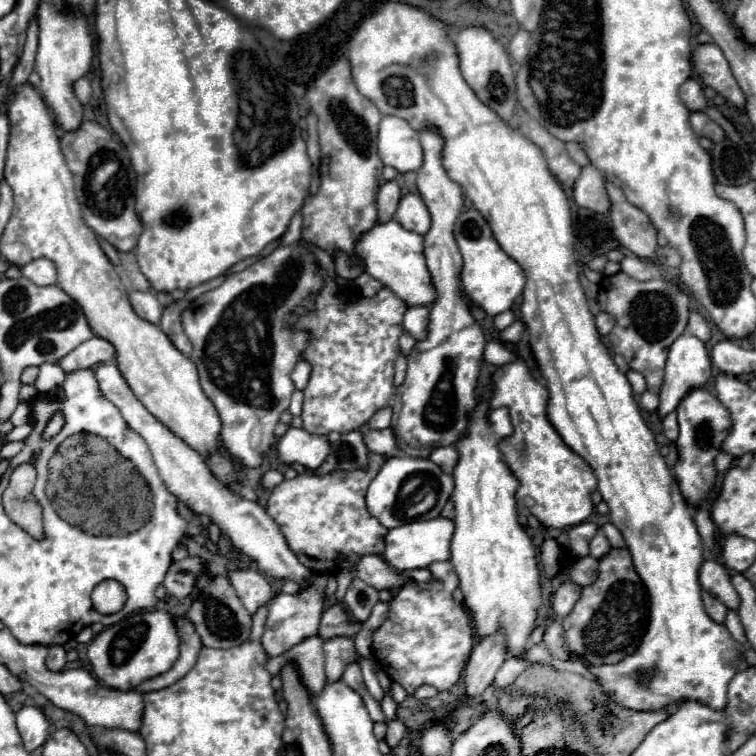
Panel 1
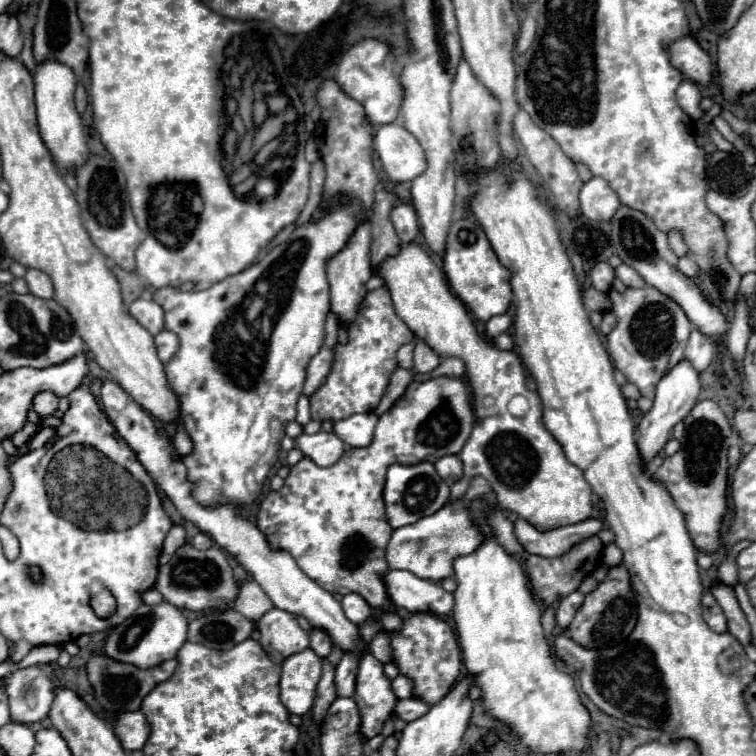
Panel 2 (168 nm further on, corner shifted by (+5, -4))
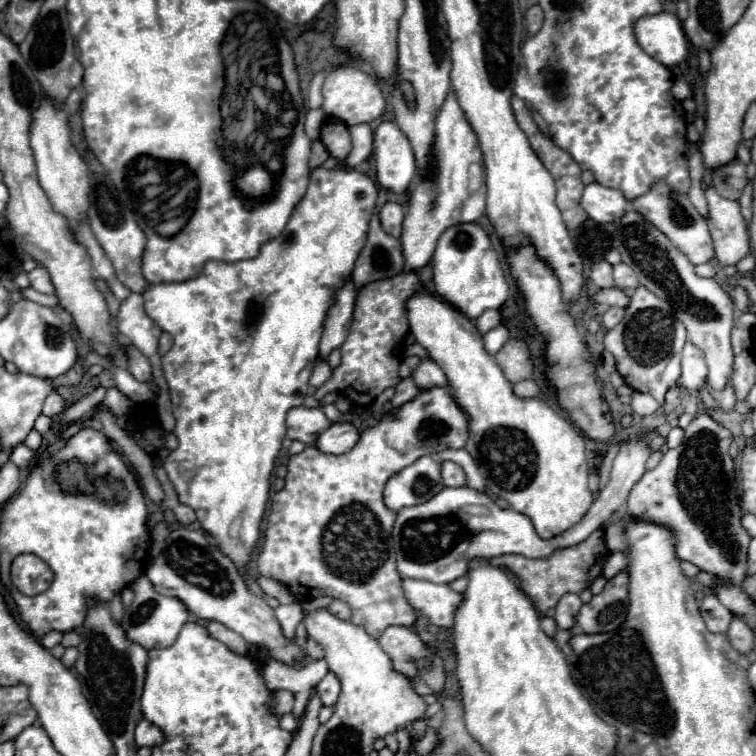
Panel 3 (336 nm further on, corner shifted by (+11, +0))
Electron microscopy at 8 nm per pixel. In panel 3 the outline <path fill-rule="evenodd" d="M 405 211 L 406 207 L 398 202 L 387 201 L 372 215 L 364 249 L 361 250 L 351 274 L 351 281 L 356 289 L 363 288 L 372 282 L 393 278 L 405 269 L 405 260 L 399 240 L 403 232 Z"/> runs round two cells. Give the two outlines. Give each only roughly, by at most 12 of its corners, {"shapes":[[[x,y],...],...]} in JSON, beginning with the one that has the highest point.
{"shapes":[[[387,201],[376,213],[384,232],[399,238],[406,207]],[[375,212],[351,281],[356,289],[405,269],[399,238]]]}

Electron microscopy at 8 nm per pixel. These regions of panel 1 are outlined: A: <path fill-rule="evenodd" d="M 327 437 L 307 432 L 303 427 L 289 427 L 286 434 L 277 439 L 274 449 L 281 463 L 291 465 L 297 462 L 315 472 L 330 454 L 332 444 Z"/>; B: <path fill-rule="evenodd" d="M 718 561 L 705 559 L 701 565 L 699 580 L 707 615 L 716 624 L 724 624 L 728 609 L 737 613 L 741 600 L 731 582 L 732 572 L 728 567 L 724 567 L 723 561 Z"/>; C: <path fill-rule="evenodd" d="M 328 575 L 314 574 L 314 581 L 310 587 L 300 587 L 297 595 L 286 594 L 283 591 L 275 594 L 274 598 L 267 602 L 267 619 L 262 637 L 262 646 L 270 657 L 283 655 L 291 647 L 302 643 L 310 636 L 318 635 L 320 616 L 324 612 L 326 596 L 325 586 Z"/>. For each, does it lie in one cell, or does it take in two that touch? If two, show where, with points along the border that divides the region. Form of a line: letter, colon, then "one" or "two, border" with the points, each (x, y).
A: one
B: two, border (703, 590), (714, 595), (727, 609)
C: one

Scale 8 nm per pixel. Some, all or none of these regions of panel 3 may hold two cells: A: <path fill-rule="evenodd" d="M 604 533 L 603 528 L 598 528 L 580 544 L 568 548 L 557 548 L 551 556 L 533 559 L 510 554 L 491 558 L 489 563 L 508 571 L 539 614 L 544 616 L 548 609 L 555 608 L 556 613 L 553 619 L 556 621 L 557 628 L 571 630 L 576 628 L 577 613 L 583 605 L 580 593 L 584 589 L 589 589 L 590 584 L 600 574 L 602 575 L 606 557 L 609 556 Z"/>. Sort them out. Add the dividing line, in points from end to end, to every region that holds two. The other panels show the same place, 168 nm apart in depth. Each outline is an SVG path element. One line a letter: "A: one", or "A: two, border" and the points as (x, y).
A: two, border (579, 595), (566, 593), (557, 602), (555, 607)

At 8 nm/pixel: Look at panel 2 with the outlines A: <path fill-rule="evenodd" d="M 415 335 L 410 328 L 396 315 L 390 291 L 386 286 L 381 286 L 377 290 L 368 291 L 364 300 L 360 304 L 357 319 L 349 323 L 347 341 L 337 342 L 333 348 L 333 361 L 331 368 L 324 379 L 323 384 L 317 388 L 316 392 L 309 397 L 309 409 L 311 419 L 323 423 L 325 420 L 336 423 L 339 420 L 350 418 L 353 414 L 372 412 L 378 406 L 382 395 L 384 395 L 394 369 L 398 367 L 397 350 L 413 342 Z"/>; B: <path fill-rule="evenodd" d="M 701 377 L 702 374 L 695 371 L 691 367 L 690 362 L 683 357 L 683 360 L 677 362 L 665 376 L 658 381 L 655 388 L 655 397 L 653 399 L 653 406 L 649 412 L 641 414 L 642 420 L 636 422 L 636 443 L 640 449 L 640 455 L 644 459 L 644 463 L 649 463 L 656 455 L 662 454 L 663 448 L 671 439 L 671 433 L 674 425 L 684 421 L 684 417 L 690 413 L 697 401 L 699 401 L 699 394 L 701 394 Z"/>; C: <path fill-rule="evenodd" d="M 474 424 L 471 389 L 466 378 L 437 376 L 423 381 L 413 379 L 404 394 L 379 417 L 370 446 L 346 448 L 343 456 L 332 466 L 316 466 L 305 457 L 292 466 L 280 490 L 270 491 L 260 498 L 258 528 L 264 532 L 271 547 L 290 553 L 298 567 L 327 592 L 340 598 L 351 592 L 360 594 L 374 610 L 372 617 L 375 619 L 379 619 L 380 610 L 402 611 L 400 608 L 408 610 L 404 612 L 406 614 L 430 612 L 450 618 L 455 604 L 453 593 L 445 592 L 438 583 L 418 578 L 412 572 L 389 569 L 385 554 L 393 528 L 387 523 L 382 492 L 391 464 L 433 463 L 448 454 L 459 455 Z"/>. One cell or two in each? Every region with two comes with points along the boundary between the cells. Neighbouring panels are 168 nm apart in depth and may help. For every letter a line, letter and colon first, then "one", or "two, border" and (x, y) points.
A: one
B: one
C: two, border (388, 568), (382, 576), (382, 583), (385, 586), (389, 602), (396, 609)

